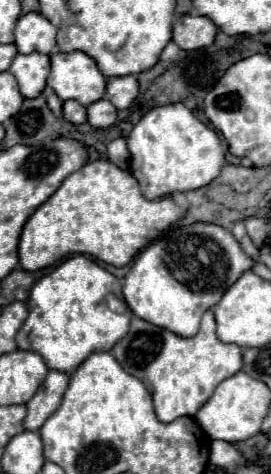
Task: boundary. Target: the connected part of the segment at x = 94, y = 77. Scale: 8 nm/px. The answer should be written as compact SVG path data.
M82 51L56 53L52 59L52 71L48 85L56 95L66 101L74 99L82 105L90 105L106 95L106 79L100 75L96 61Z

